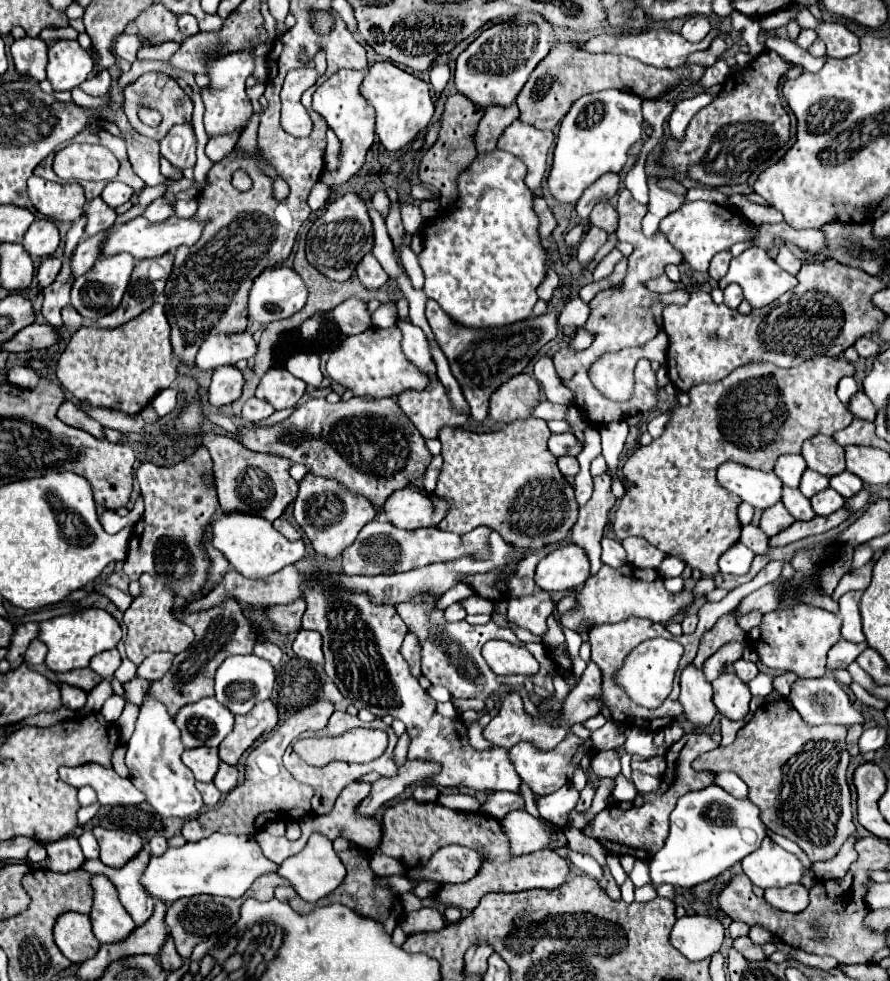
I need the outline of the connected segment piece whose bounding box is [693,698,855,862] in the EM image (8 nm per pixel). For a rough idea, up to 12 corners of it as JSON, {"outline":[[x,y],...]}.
{"outline":[[763,704],[695,770],[735,772],[811,862],[855,832],[845,726]]}

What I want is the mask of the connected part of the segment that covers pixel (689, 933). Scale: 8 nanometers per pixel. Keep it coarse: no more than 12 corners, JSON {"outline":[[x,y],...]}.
{"outline":[[683,916],[671,944],[687,960],[719,952],[719,916]]}

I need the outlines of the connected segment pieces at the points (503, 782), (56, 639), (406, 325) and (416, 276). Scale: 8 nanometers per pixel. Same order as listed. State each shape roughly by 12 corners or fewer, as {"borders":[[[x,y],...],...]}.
{"borders":[[[317,568],[303,630],[357,710],[399,718],[431,784],[519,794],[509,750],[463,740],[461,720],[401,656],[393,606]],[[105,610],[41,622],[51,672],[85,668],[121,640]],[[399,320],[403,352],[425,376],[435,378],[423,330]],[[411,248],[401,250],[401,262],[413,288],[421,290],[425,276]]]}

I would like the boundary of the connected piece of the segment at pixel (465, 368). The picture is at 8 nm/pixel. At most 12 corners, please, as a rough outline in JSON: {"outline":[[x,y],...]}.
{"outline":[[427,302],[471,416],[557,336],[557,310],[465,330]]}

